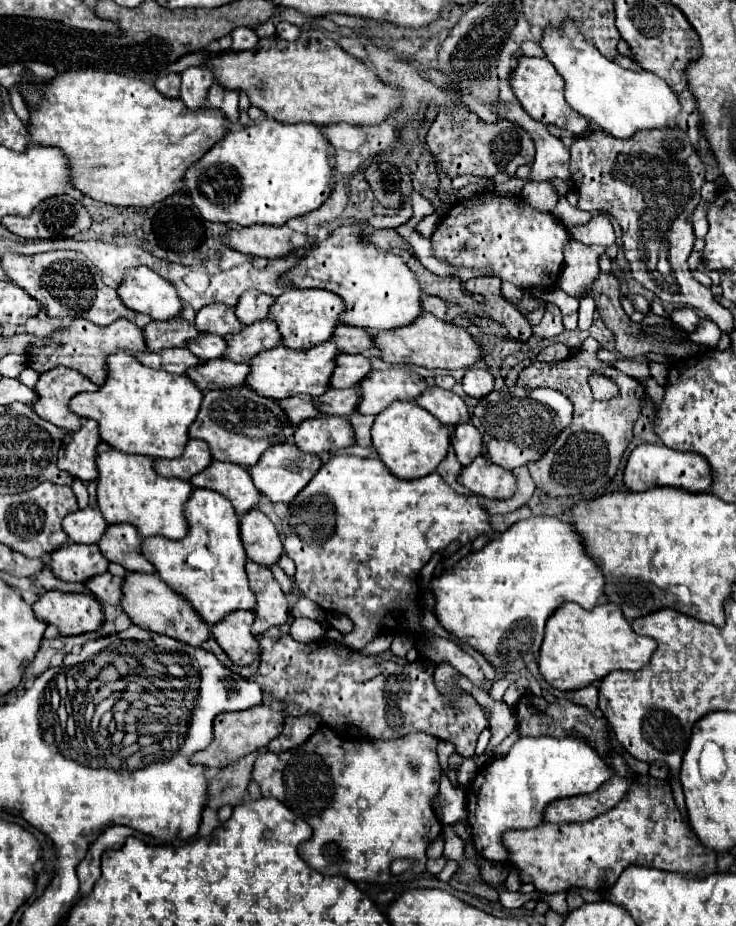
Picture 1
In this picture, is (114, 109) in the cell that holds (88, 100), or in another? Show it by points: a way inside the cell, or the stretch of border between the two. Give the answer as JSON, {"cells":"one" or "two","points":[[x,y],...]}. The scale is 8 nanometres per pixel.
{"cells":"one","points":[[101,104]]}

